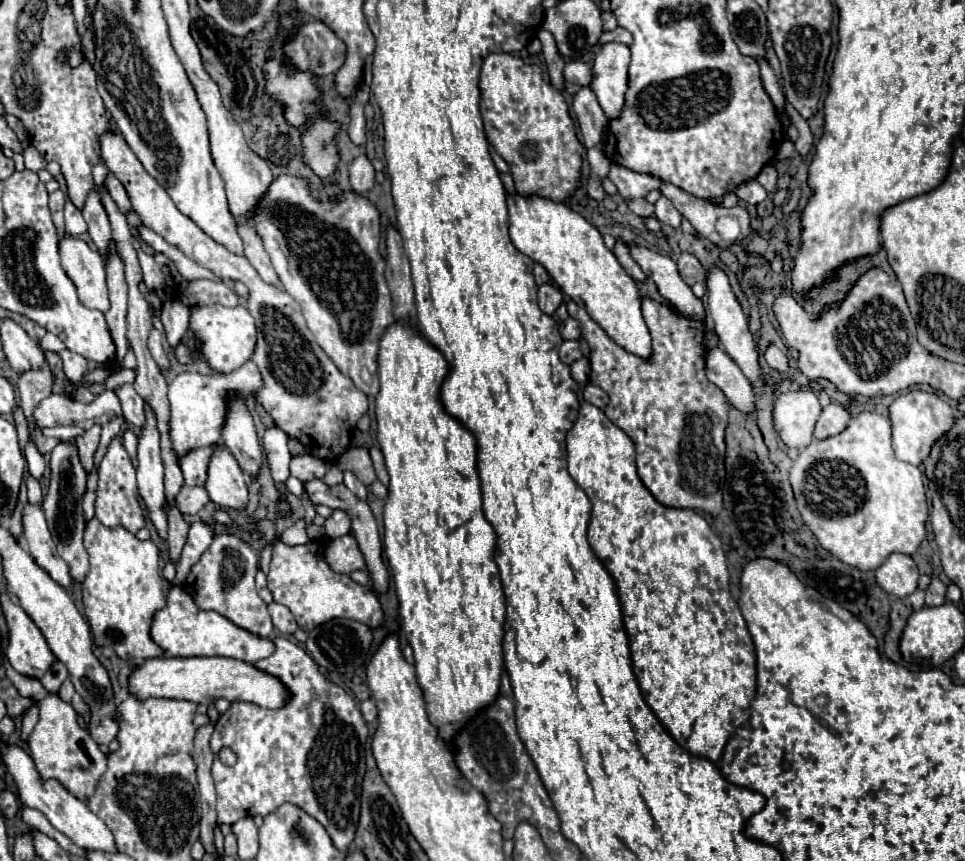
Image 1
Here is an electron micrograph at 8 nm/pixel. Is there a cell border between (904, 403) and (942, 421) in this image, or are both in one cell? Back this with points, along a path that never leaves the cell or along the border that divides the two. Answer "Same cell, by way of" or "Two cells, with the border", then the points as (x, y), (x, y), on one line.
Same cell, by way of (939, 428)

